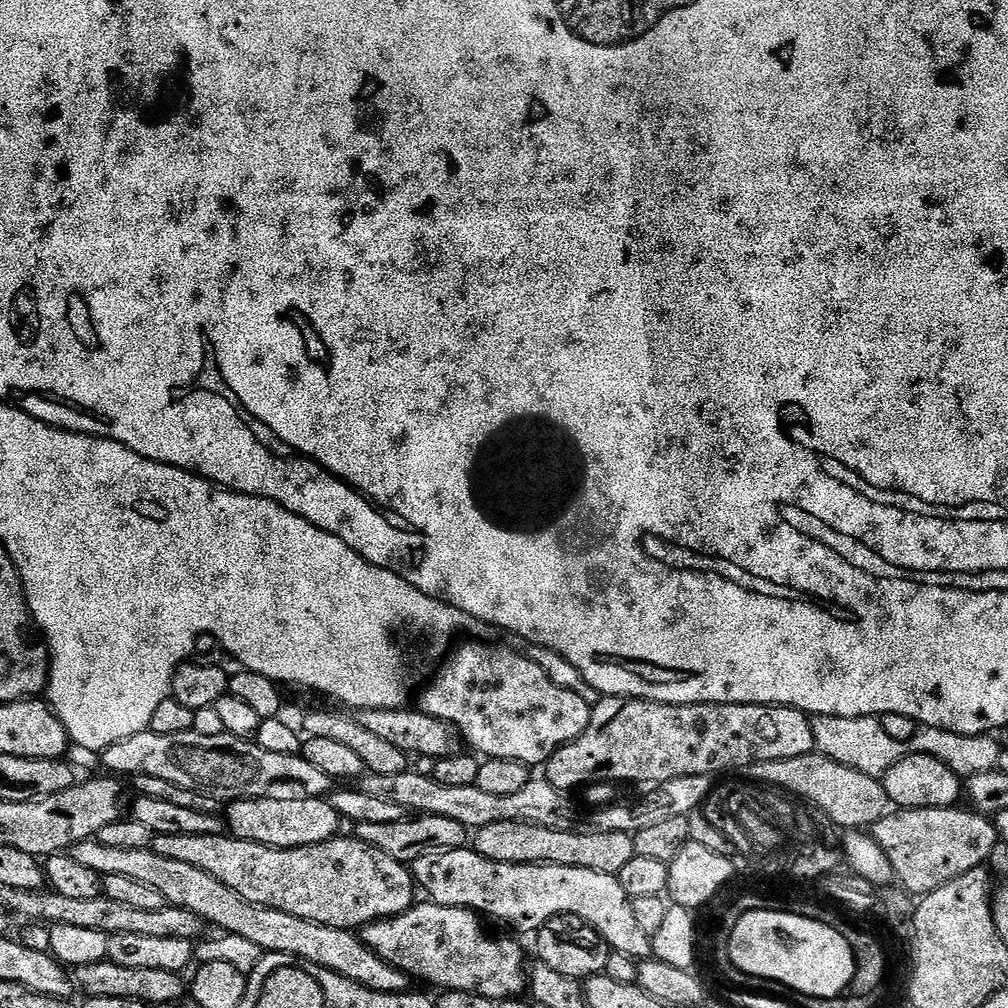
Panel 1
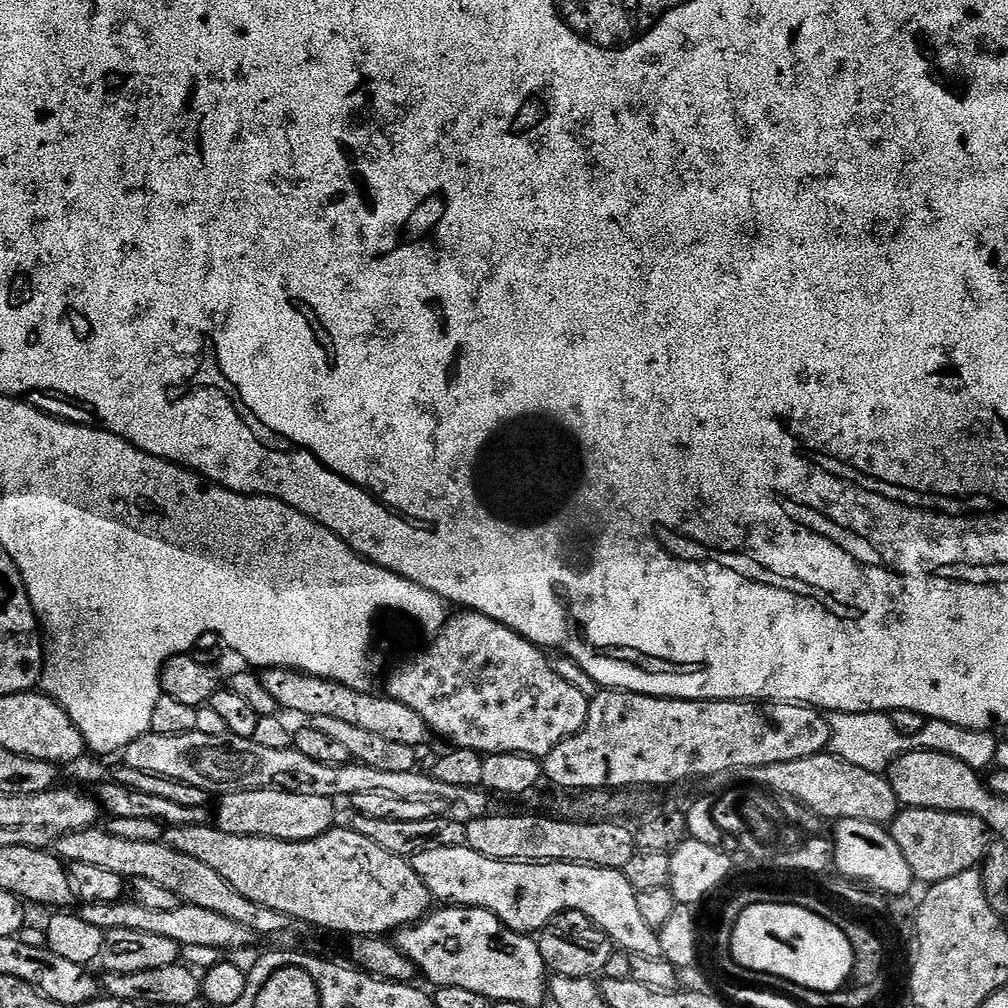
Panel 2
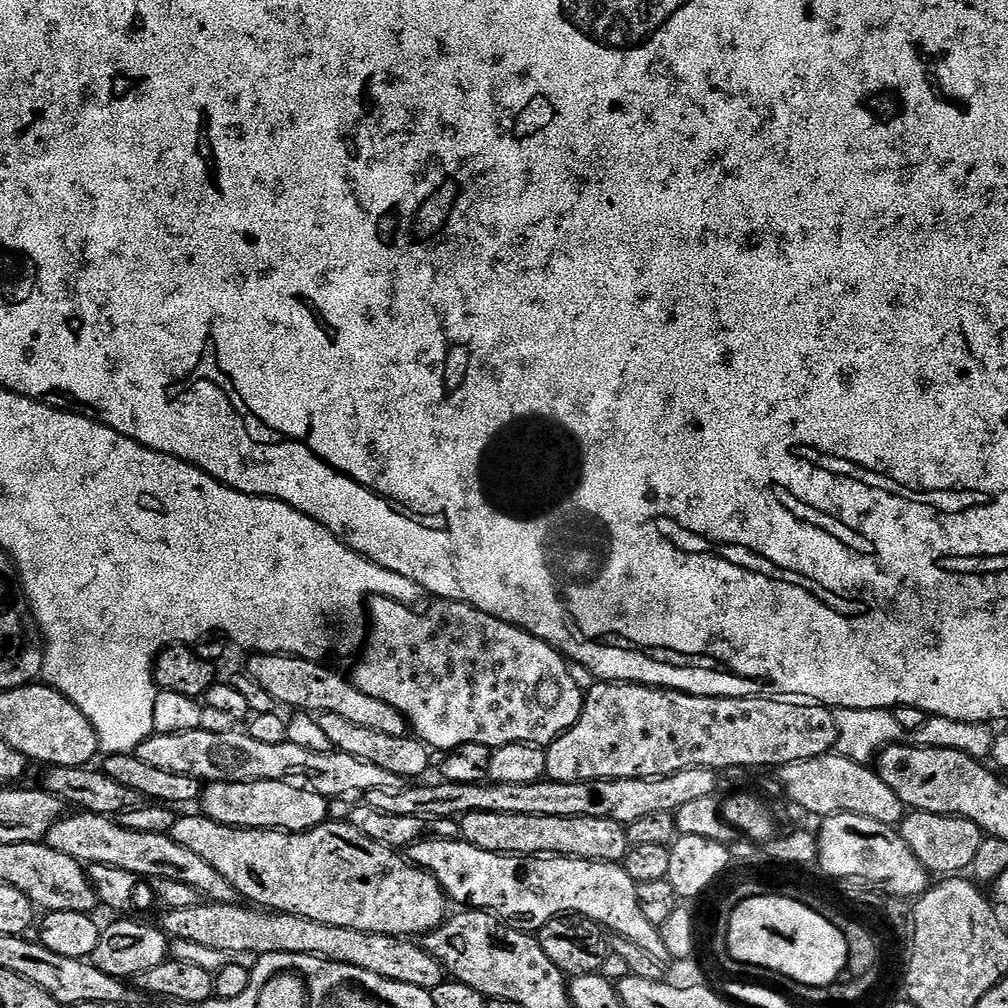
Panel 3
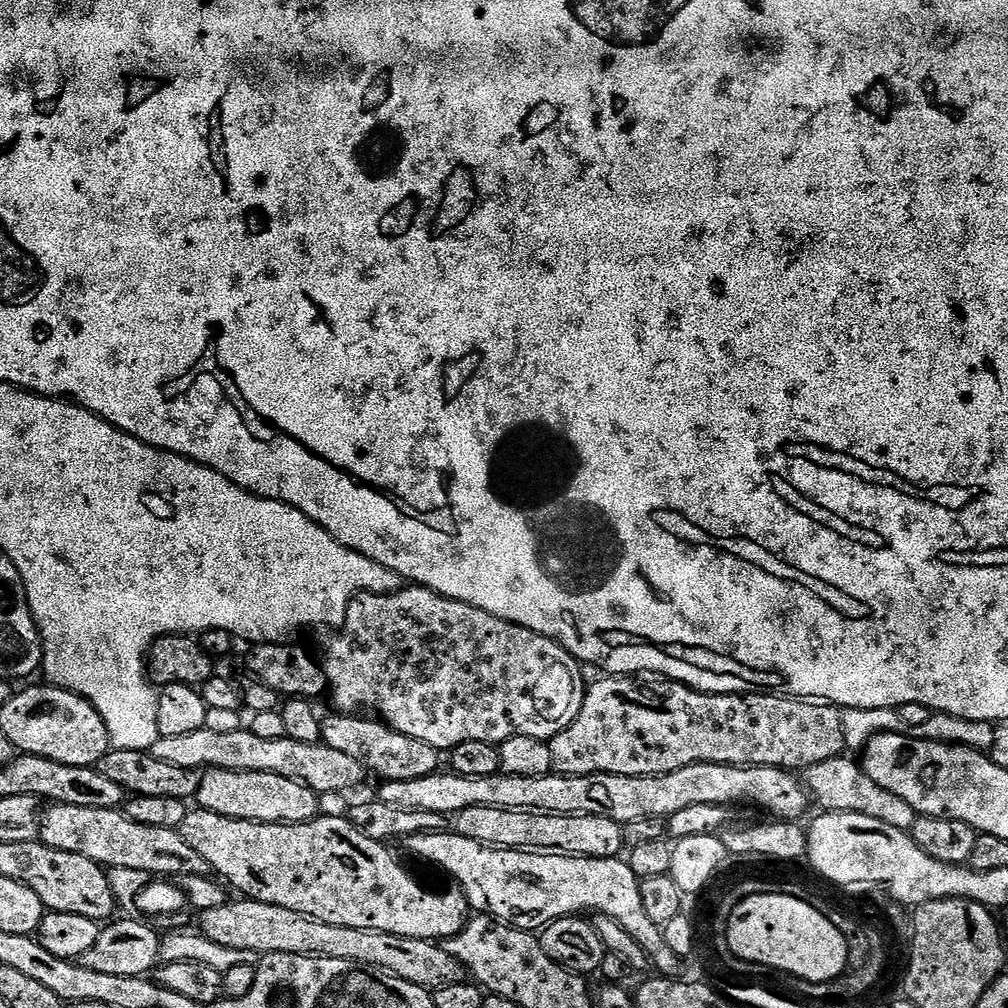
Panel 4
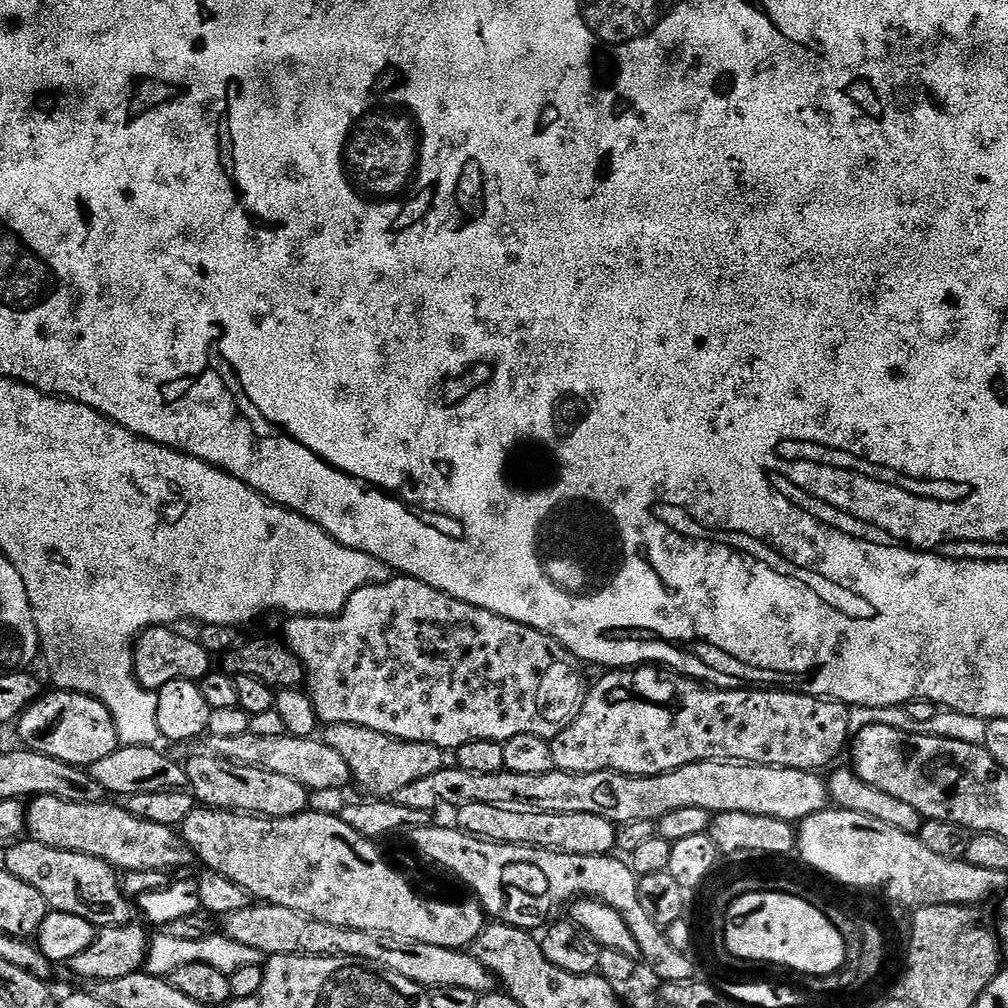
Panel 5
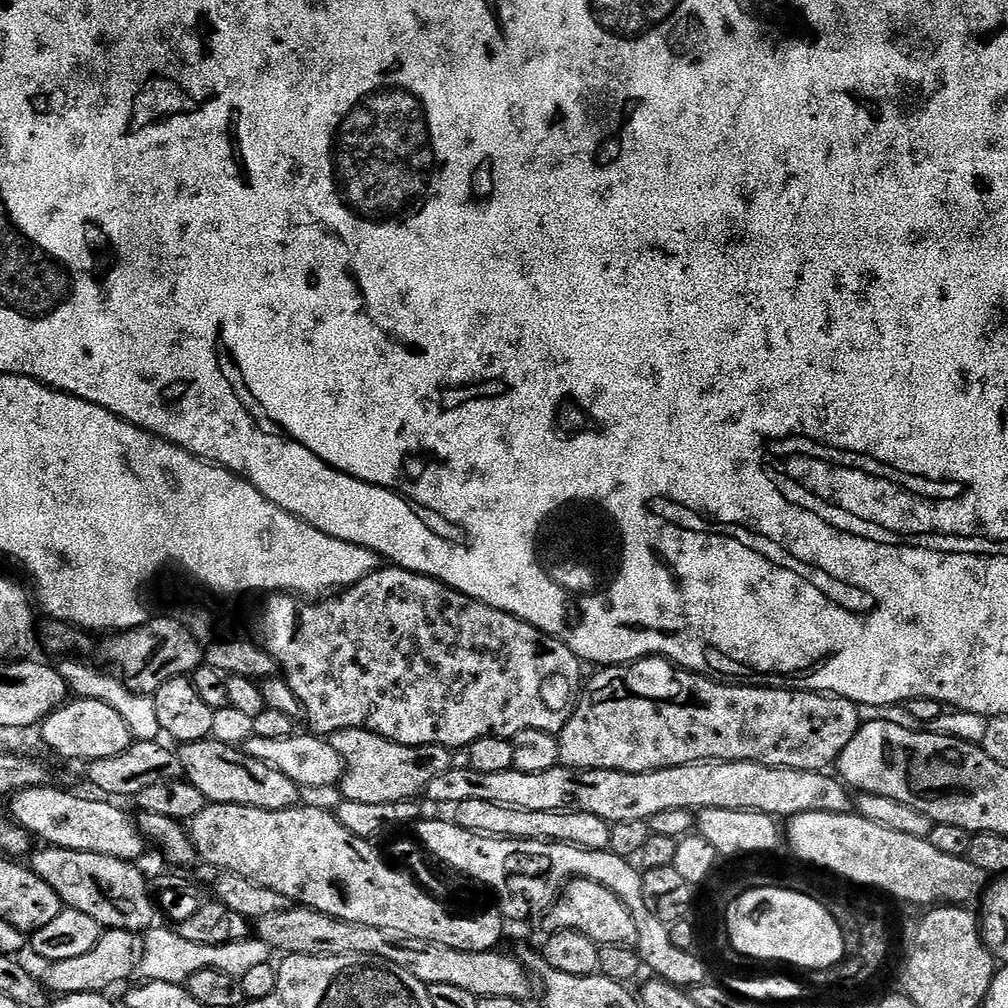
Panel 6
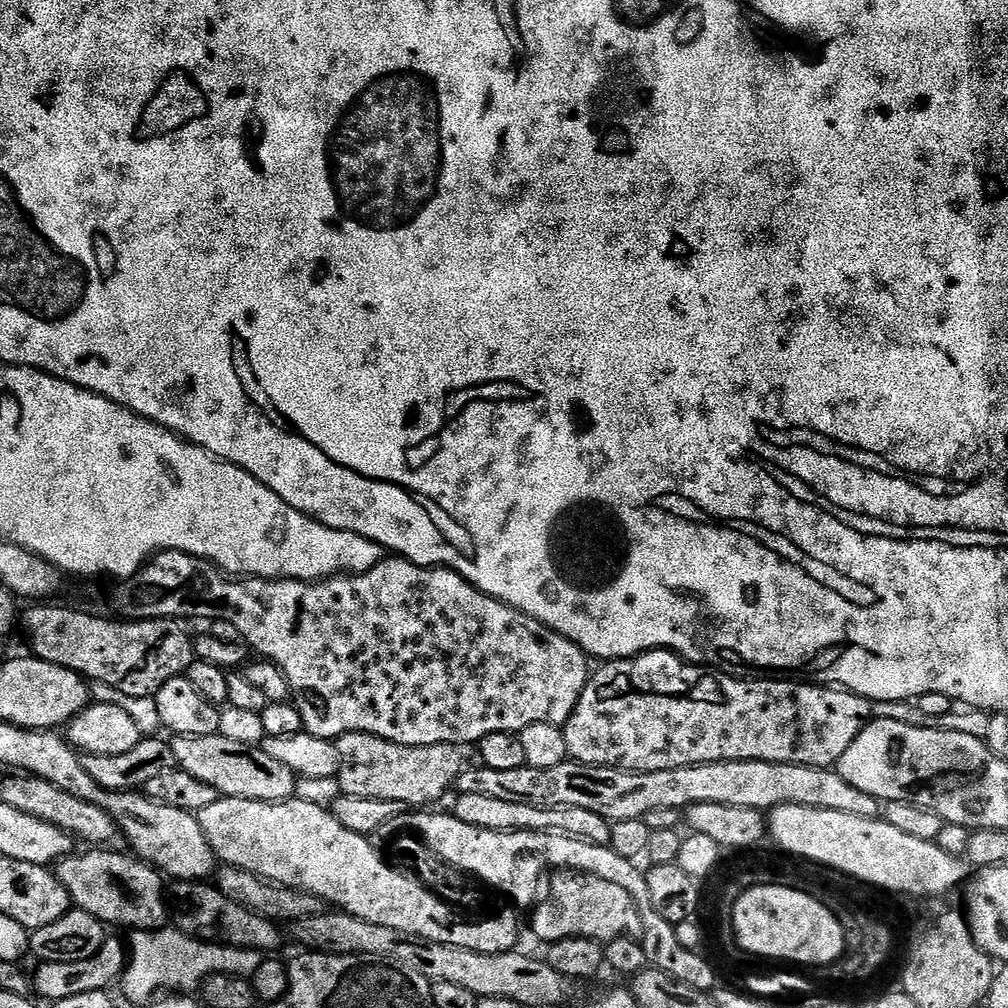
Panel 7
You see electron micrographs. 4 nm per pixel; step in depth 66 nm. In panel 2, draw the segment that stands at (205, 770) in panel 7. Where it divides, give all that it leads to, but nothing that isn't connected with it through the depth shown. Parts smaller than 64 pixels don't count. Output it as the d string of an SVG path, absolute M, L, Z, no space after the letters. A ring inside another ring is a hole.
M263 788L245 792L227 792L225 796L219 797L218 803L220 805L217 806L216 812L214 808L214 826L218 830L222 830L222 834L231 836L261 836L286 842L306 842L326 834L338 824L338 820L336 820L337 801L331 796L283 792L281 788Z

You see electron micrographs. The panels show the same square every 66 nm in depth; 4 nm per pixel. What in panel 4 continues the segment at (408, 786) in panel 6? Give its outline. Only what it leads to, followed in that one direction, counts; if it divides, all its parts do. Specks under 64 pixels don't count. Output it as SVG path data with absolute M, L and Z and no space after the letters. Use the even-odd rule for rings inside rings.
M331 714L324 716L320 726L320 739L330 750L339 750L350 758L360 762L365 773L377 776L377 781L406 782L410 778L426 778L433 776L441 767L441 749L430 746L430 742L422 742L418 738L410 738L406 734L398 734L393 728L376 718L365 718L360 714Z

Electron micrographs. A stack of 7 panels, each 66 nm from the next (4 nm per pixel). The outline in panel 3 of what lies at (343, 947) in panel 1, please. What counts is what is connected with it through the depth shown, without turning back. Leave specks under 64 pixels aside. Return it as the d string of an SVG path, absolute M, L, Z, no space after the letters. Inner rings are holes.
M77 811L72 815L76 816L71 816L71 814L62 816L61 820L57 824L52 824L48 831L46 842L51 848L58 850L58 854L66 854L69 858L74 858L85 866L90 864L118 866L118 870L130 870L130 874L134 874L137 878L148 876L147 878L152 880L182 882L186 886L192 886L194 890L198 890L201 897L207 898L214 904L237 903L238 894L234 890L234 886L230 886L230 882L226 882L226 878L222 878L222 874L218 874L218 870L214 870L214 866L209 866L205 860L198 858L198 854L193 854L190 850L178 846L178 842L174 842L171 835L142 834L138 831L126 830L113 817L99 816L93 812Z

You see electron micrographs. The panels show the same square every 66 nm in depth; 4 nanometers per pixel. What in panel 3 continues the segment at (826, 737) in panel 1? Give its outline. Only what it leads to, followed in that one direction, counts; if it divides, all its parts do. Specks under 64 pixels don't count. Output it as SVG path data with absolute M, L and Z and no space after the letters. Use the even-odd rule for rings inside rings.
M887 708L878 710L835 709L838 738L834 749L835 755L850 758L850 762L871 765L885 748L890 748L901 741L910 748L949 748L958 750L970 758L984 762L991 757L992 747L997 733L991 732L988 724L971 724L970 722L954 722L941 716L930 718L918 730L905 732L898 726L895 711Z

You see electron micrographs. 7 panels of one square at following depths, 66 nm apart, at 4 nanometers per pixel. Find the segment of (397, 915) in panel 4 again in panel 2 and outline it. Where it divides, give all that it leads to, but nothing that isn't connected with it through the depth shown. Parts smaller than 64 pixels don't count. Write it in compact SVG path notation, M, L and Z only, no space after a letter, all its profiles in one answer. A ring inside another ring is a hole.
M195 824L165 827L162 842L170 846L170 850L178 850L178 854L198 858L198 862L210 866L210 870L215 870L221 878L226 878L226 882L230 882L230 886L234 886L234 890L238 890L242 898L250 898L250 902L270 906L270 910L280 912L293 921L301 920L304 924L313 924L328 932L345 932L348 938L383 937L407 928L409 924L428 915L428 903L433 903L434 900L426 890L422 878L418 878L405 857L390 854L390 850L382 850L378 842L362 838L362 834L355 832L351 826L331 828L326 834L306 842L286 842L261 836L231 836L222 834L222 830L215 826Z

